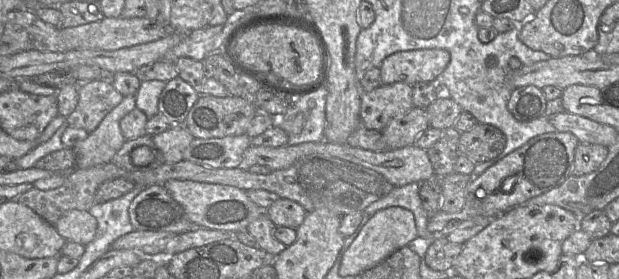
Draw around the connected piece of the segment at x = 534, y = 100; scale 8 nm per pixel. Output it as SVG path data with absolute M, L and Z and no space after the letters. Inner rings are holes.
M528 85L512 90L507 108L517 120L528 121L545 116L546 103L542 89Z

